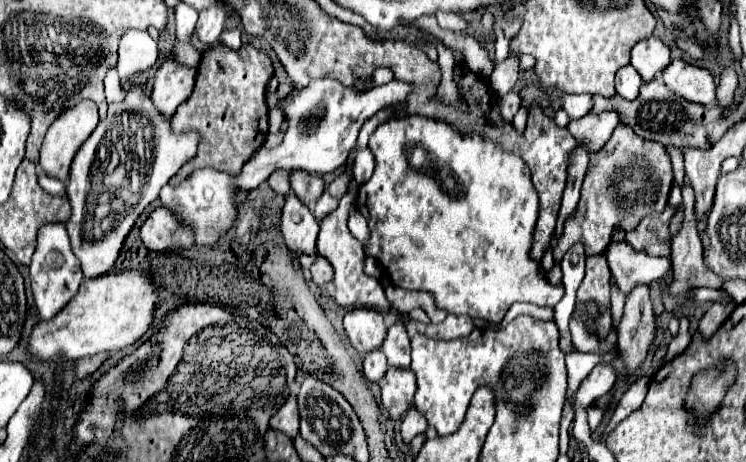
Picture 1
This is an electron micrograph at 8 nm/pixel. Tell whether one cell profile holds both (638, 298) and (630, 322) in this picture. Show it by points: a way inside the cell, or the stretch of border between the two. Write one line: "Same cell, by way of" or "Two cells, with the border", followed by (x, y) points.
Same cell, by way of (636, 310)

